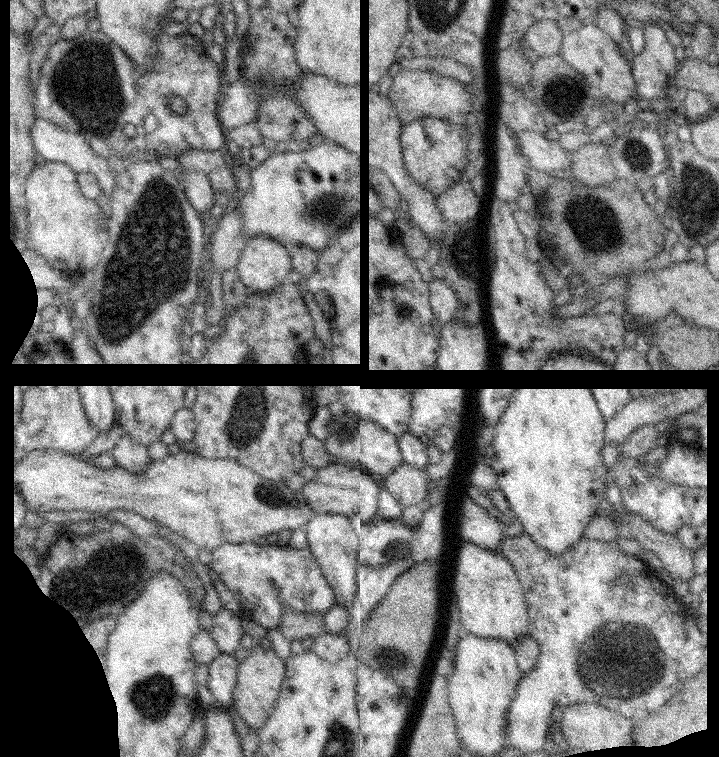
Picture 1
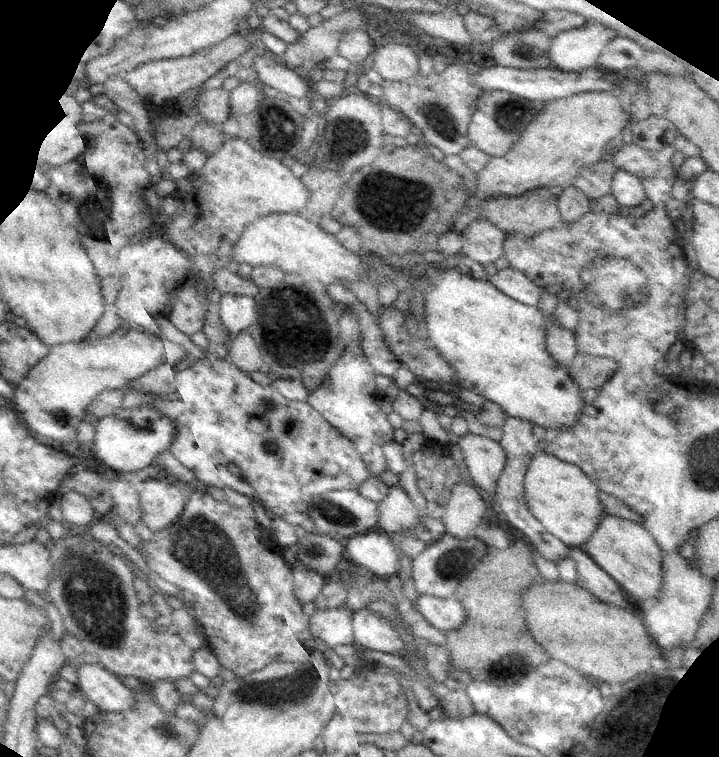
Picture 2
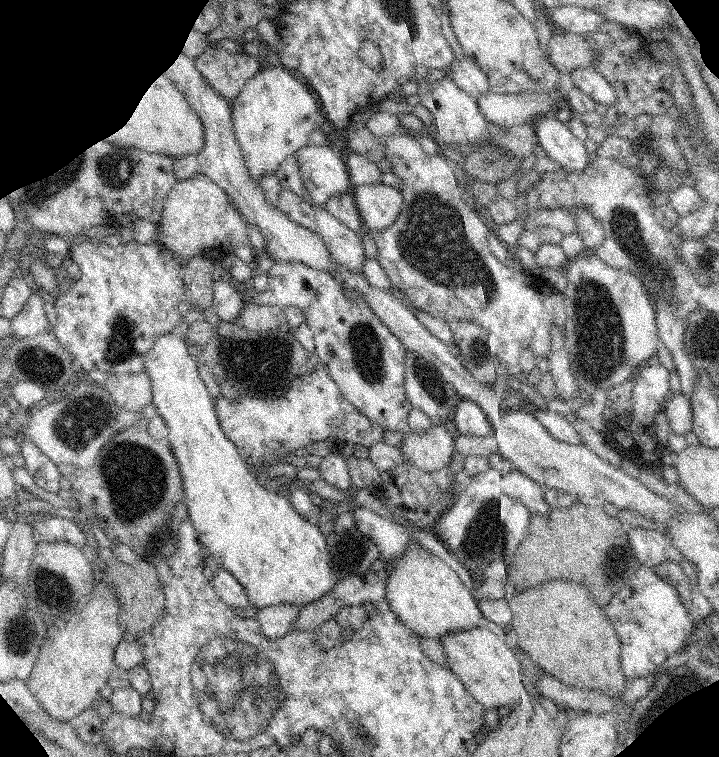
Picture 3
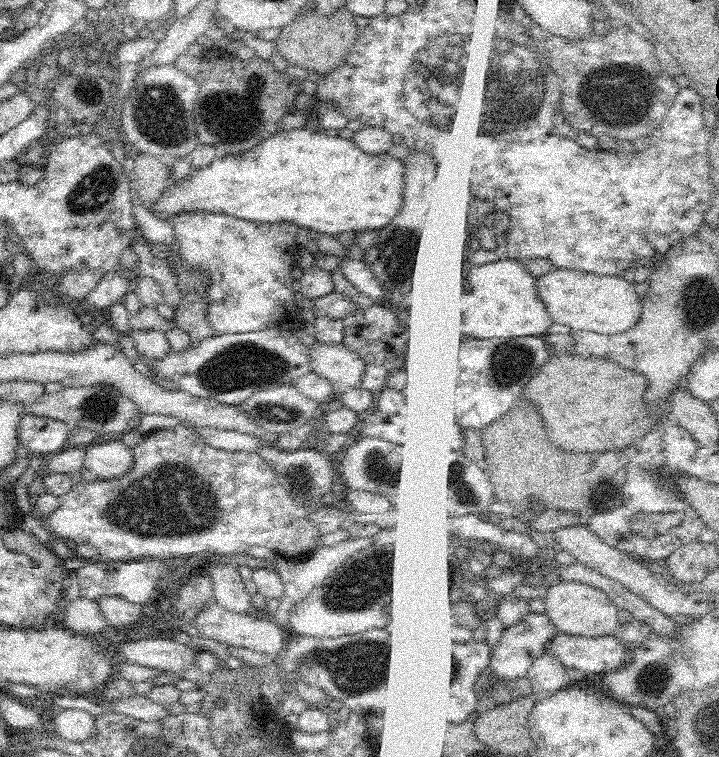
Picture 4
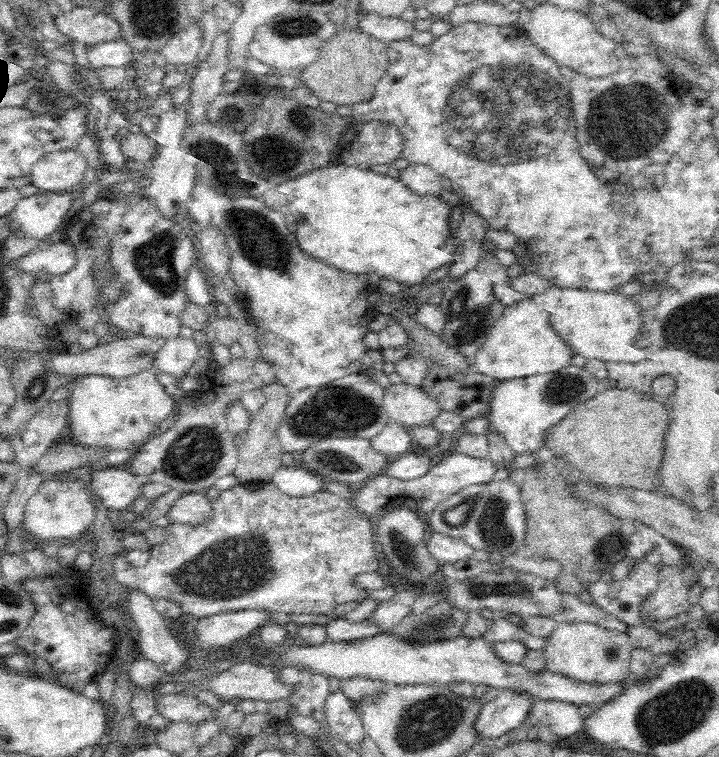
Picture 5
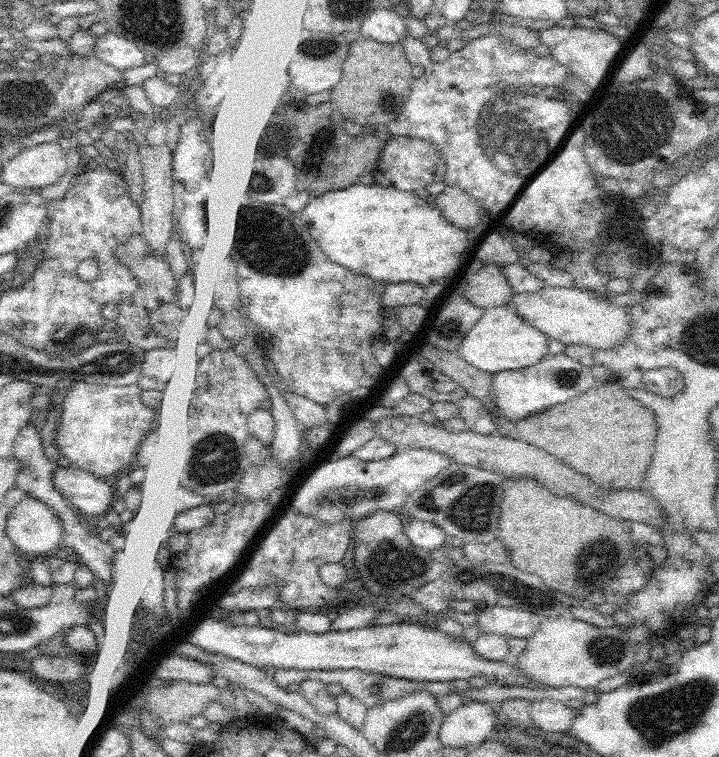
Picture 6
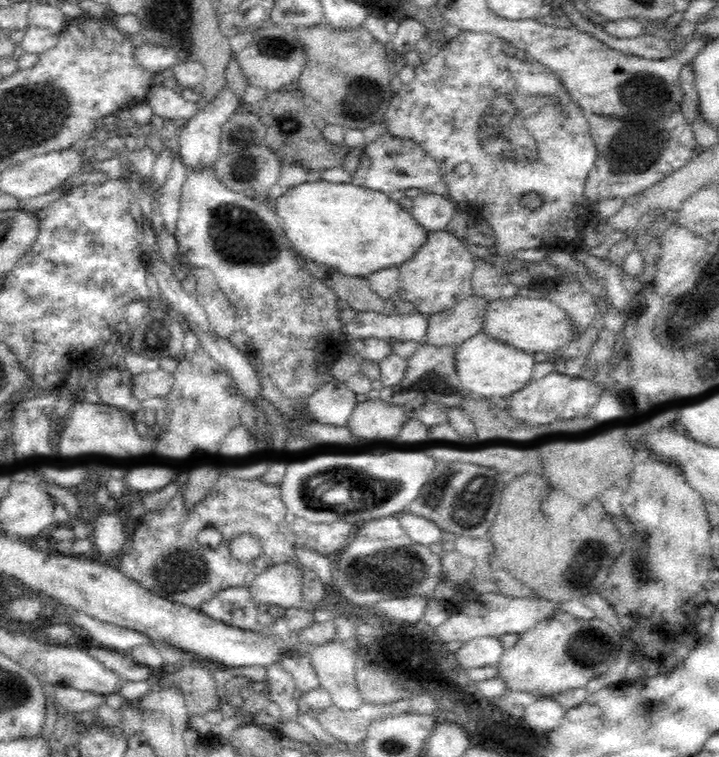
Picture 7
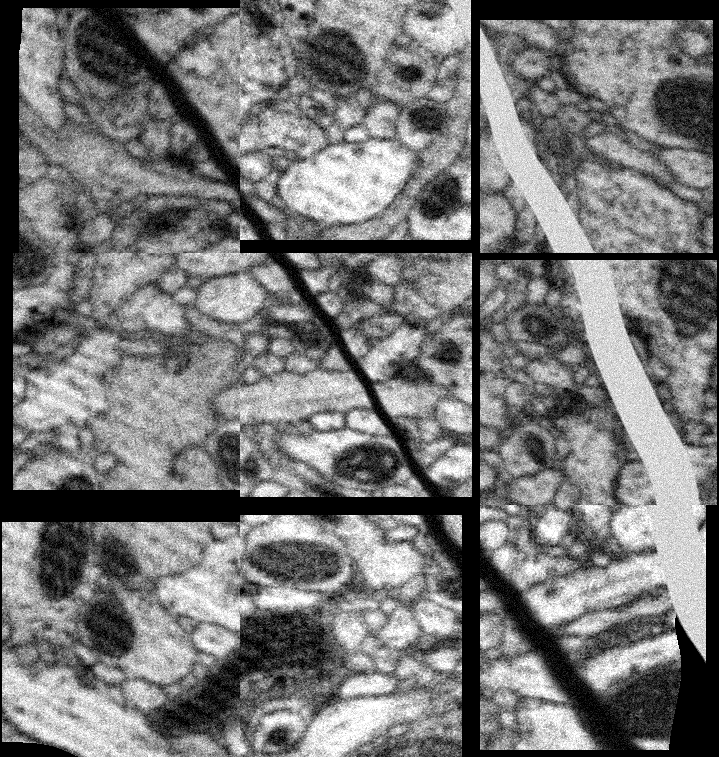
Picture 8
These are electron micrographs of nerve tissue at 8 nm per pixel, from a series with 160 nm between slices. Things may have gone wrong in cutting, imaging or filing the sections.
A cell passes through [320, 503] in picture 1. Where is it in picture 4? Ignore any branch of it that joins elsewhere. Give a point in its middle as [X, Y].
[298, 577]

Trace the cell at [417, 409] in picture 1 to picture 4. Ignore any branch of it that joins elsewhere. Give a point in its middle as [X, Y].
[252, 263]

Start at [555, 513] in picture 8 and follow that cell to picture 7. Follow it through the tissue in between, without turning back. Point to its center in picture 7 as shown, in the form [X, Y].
[111, 536]

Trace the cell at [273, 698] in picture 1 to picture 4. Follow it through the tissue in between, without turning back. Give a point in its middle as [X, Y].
[578, 609]

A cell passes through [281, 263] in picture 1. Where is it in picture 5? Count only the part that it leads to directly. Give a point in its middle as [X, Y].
[193, 509]

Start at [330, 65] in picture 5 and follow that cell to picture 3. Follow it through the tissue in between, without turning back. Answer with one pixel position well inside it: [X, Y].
[143, 602]

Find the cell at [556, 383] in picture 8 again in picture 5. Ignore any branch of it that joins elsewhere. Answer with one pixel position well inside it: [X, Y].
[178, 357]

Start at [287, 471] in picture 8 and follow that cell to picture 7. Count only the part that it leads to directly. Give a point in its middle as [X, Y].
[280, 586]

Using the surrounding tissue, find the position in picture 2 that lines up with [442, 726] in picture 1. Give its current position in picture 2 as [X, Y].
[645, 630]

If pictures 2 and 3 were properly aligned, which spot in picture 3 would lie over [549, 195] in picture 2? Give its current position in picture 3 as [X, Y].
[136, 631]

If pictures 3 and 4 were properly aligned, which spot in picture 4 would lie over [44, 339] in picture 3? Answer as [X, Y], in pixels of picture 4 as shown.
[66, 113]

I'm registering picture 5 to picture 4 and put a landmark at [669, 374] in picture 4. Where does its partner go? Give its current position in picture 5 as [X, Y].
[712, 402]

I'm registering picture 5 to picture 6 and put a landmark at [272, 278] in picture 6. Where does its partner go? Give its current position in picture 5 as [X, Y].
[263, 272]

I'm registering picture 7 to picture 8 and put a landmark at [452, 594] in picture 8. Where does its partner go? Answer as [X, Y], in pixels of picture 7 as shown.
[235, 616]

